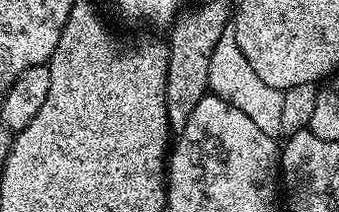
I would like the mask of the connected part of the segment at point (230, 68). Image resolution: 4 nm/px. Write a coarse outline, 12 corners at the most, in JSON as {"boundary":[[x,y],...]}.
{"boundary":[[235,33],[210,56],[211,93],[281,137],[282,96],[250,68]]}

